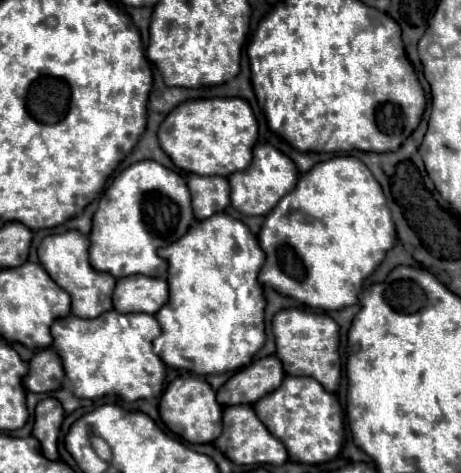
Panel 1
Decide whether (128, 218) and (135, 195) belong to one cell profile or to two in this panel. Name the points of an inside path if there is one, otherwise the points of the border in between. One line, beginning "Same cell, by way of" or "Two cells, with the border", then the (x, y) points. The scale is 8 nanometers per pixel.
Same cell, by way of (129, 206)

